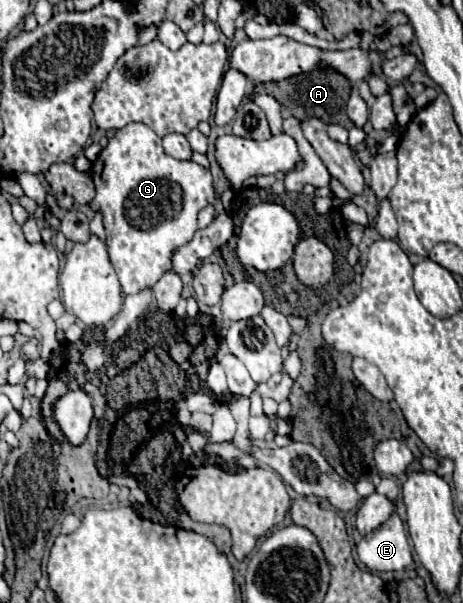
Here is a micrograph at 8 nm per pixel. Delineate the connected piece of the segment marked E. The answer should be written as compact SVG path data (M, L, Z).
M396 513L376 531L364 535L356 551L370 571L398 571L412 563L404 523Z

